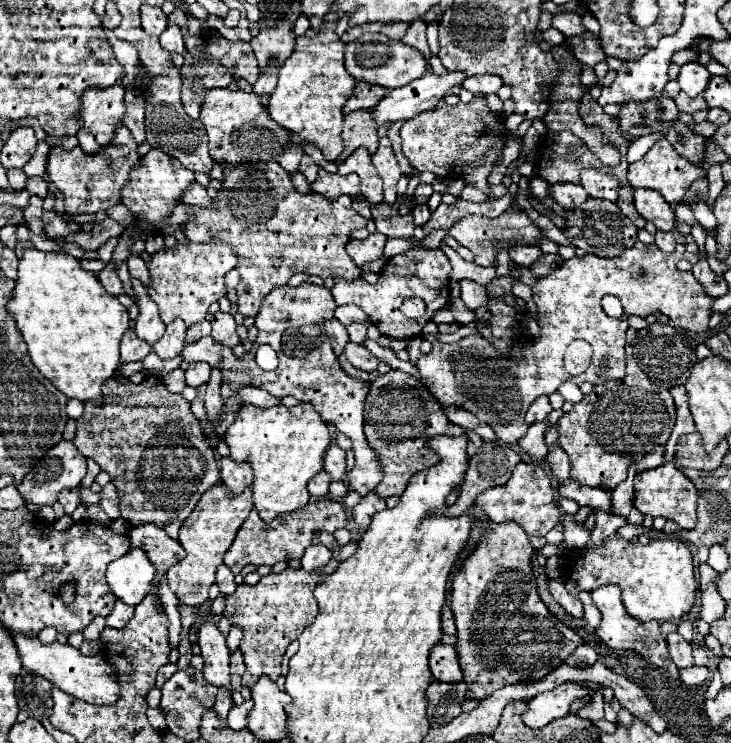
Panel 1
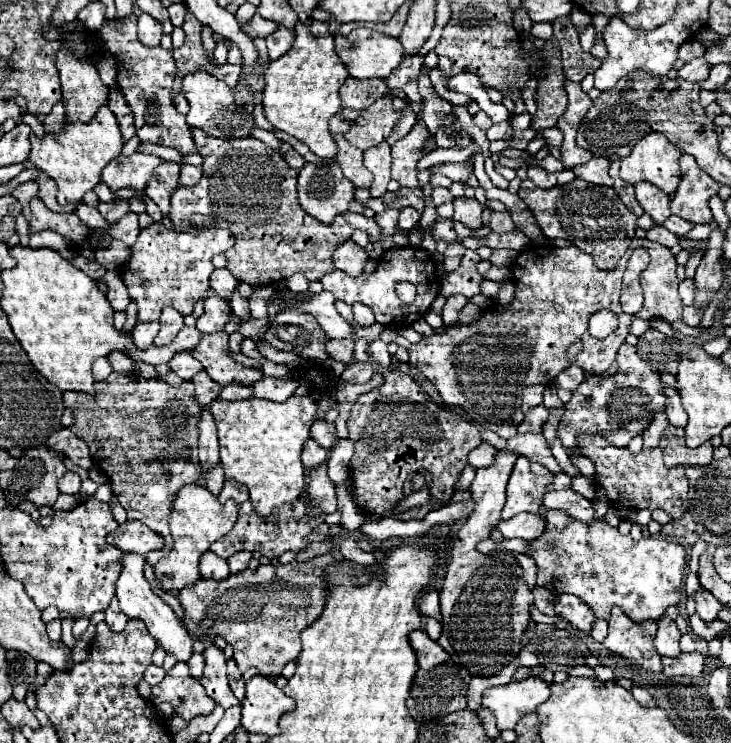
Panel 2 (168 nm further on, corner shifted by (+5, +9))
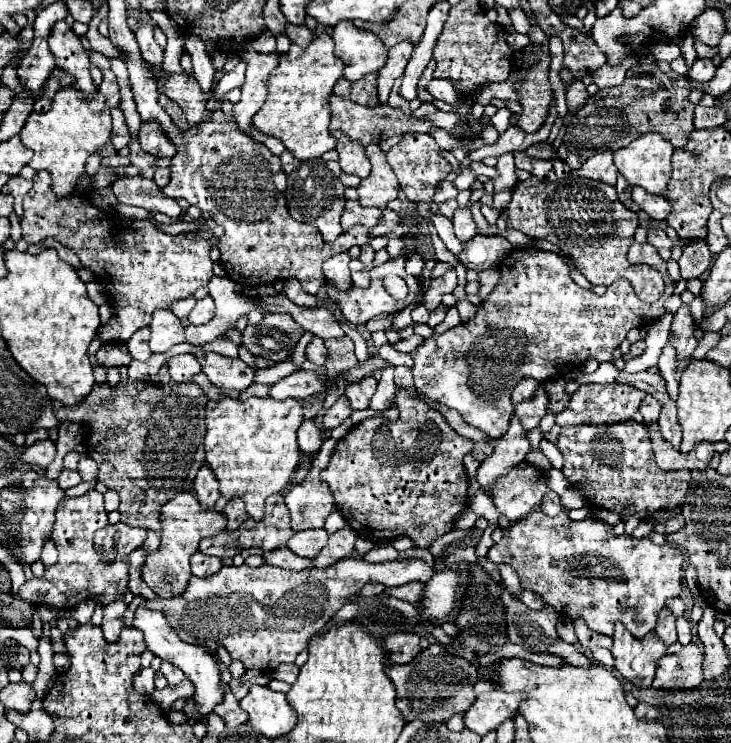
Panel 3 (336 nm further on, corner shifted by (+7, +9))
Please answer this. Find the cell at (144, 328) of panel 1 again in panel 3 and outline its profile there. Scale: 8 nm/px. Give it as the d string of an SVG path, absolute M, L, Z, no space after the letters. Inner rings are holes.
M143 327L141 331L137 331L129 341L127 341L129 353L133 359L137 361L147 361L151 357L151 349L149 349L149 327Z

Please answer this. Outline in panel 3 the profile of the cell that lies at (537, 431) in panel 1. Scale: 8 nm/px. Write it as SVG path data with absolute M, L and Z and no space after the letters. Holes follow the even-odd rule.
M539 385L533 397L525 399L523 403L519 403L519 405L515 407L515 415L521 419L521 425L523 425L527 431L539 427L541 417L547 413L547 403L549 403L547 393L545 393L543 385Z

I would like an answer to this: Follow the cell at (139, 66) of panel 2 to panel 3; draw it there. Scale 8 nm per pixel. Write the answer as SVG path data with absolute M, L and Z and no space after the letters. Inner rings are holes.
M143 123L139 129L139 141L141 141L141 149L147 151L149 155L173 157L173 143L169 143L169 139L161 135L157 123Z

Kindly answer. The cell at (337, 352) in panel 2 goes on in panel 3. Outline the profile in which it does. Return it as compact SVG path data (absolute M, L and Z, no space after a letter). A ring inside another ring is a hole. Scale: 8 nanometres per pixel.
M315 337L315 339L307 345L307 349L305 349L305 357L307 357L311 363L319 365L319 367L325 363L325 359L327 359L327 349L325 349L321 337Z

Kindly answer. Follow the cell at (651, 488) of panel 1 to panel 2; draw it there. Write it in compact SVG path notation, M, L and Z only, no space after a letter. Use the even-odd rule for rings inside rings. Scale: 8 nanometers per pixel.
M599 435L583 439L583 455L595 463L597 483L601 483L607 491L607 497L613 507L621 509L663 509L671 519L681 519L687 511L687 493L689 483L685 477L685 469L679 467L665 467L663 453L657 449L641 451L631 455L627 449L611 447L603 443Z

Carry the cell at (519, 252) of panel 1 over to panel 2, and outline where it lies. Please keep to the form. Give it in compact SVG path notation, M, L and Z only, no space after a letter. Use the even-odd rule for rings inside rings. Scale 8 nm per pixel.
M493 213L491 215L491 225L489 225L493 231L499 231L499 233L511 233L511 231L519 231L511 219L509 213Z

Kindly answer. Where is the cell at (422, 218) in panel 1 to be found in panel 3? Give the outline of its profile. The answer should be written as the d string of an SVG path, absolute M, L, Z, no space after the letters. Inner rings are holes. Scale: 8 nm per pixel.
M385 209L385 211L383 211L383 215L381 215L381 219L379 219L379 223L377 223L375 227L371 227L371 229L369 229L369 237L387 235L387 233L389 233L391 229L395 229L399 223L401 223L399 213L395 213L395 211L391 211L391 209Z

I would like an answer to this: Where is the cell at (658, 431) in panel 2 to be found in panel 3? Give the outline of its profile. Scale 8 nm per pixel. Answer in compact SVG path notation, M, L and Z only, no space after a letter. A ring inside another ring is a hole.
M649 401L649 405L641 405L641 413L643 413L643 417L645 417L645 423L649 423L649 421L657 421L657 417L659 417L659 409L661 409L661 405L657 403L657 401Z

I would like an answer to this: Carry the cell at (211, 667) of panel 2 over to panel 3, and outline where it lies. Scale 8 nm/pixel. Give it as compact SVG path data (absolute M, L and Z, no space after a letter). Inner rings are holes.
M223 685L223 687L225 687L225 699L223 699L223 703L219 703L215 707L215 713L223 719L223 723L227 727L239 727L239 725L247 723L249 717L245 715L245 711L241 711L239 701L233 697L233 693L231 693L231 689L227 685Z

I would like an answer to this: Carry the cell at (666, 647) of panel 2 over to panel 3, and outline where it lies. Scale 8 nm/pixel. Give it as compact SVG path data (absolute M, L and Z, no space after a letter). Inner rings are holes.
M663 607L659 613L657 613L657 627L655 627L655 633L657 637L665 643L665 645L671 645L677 641L677 631L675 631L675 615Z

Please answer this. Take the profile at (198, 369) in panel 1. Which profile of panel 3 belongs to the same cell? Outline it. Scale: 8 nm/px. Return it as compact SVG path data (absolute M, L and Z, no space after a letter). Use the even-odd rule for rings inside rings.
M185 353L185 355L177 355L169 361L169 373L171 379L175 383L187 383L191 381L197 373L201 373L201 363L197 361L195 355Z

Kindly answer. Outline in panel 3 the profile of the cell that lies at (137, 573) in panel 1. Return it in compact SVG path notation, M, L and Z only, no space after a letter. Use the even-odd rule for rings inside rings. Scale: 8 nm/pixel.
M137 607L137 615L135 615L135 627L141 629L145 633L145 641L147 641L147 647L149 651L153 651L157 657L161 657L163 661L169 661L173 663L175 667L179 667L185 677L193 683L195 687L195 693L193 693L193 701L197 705L197 711L201 715L209 715L213 713L215 705L223 701L223 687L221 687L221 669L215 661L215 657L205 649L205 647L199 647L199 645L189 645L189 643L183 643L177 633L167 625L165 617L161 617L159 611L149 611L147 607Z

